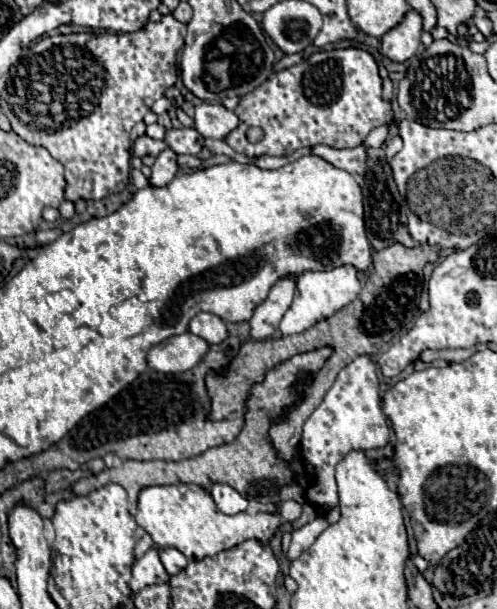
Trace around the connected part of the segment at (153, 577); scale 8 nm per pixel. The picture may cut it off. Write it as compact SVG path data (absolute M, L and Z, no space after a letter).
M148 549L146 555L142 559L138 559L132 567L132 579L130 579L130 589L132 593L138 593L140 589L154 585L154 583L166 583L170 579L170 575L166 573L158 551L156 549Z

